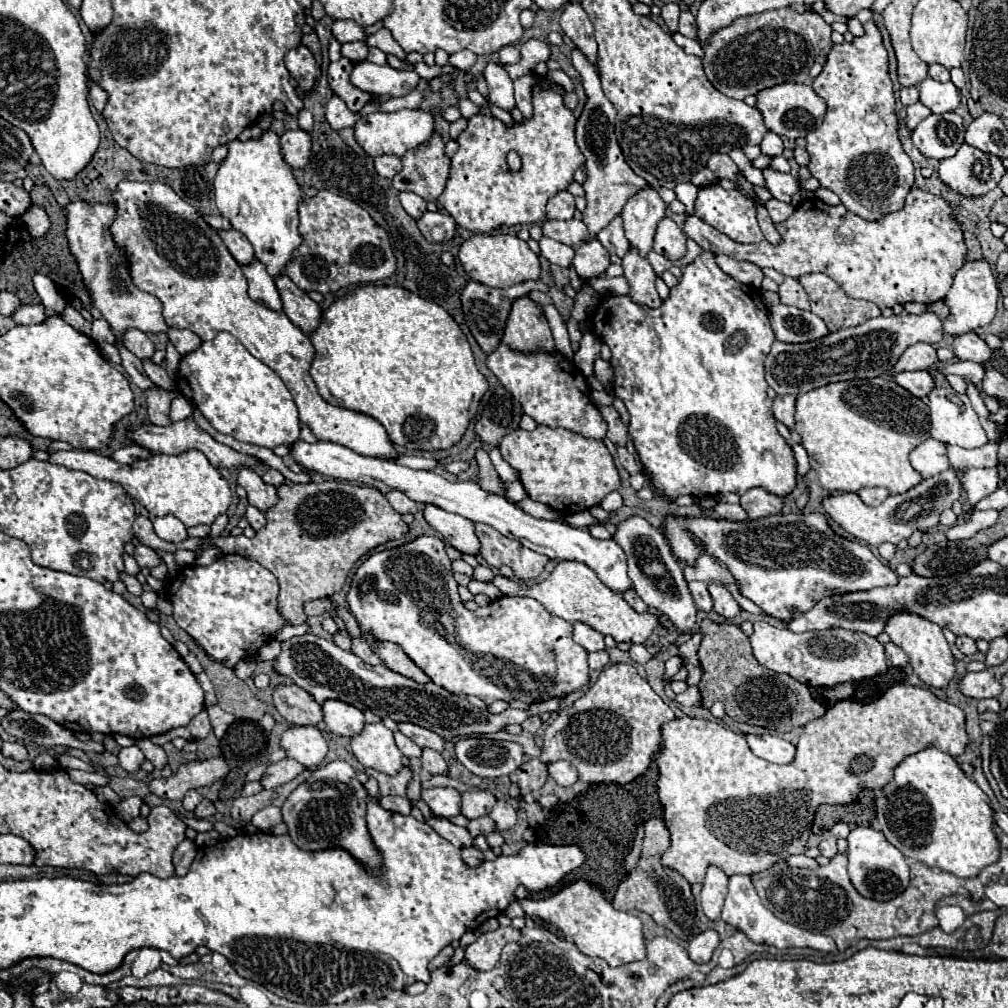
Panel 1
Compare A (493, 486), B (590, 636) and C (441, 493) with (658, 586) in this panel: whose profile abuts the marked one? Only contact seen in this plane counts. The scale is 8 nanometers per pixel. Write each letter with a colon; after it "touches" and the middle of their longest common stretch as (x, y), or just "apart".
A: apart
B: apart
C: touches (626, 560)

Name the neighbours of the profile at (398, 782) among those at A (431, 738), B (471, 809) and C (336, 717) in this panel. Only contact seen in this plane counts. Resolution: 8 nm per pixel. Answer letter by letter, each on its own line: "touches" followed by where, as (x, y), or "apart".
A: apart
B: apart
C: apart

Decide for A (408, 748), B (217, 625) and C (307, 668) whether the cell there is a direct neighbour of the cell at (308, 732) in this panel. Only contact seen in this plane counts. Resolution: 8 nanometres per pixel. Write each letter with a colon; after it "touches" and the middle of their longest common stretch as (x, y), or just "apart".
A: apart
B: apart
C: apart

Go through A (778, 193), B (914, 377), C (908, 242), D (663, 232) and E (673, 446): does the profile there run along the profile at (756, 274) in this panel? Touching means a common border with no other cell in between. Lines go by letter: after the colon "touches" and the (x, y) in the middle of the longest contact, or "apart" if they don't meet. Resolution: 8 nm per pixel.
A: apart
B: apart
C: touches (739, 260)
D: apart
E: touches (732, 276)

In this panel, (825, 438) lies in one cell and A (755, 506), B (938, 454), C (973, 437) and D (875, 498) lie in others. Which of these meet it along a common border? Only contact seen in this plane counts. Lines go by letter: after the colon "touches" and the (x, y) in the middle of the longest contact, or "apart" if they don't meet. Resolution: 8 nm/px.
A: apart
B: touches (909, 459)
C: touches (929, 420)
D: touches (876, 487)

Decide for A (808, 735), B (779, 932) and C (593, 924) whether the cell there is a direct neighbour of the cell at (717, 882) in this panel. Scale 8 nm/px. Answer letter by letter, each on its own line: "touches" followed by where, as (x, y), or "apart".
A: touches (715, 866)
B: touches (725, 896)
C: apart

